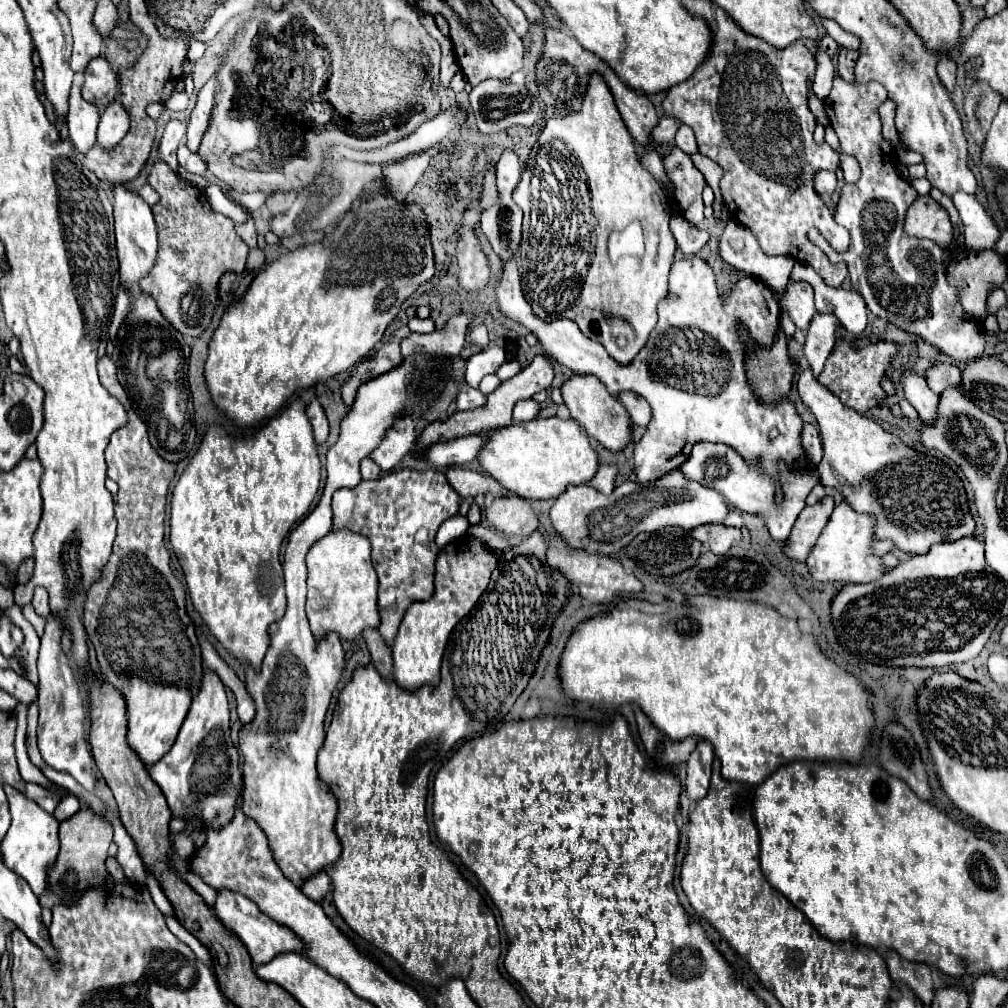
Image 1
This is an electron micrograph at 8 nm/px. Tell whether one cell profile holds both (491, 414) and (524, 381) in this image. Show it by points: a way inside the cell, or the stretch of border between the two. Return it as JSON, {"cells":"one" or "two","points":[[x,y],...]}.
{"cells":"one","points":[[504,394]]}

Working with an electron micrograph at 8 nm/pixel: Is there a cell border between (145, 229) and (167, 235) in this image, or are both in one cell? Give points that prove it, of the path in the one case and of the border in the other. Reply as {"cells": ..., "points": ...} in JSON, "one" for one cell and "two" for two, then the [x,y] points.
{"cells":"two","points":[[140,291],[140,279],[142,277],[145,277],[152,270],[152,267],[156,262],[157,225],[154,221],[154,214],[151,206]]}

